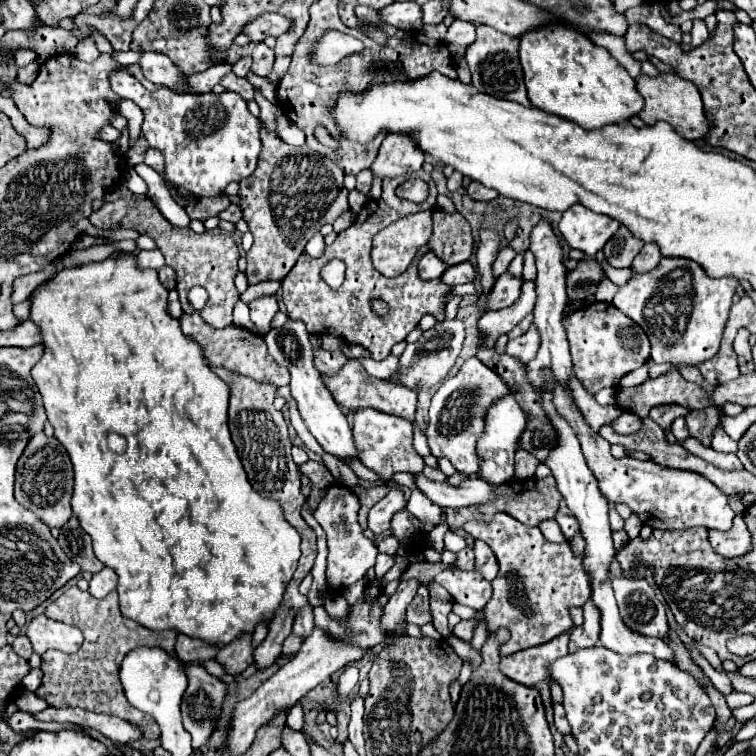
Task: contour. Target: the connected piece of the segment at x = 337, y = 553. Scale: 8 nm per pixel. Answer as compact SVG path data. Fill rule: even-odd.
M341 487L333 489L331 497L327 497L327 501L329 501L329 503L325 503L327 507L315 511L315 519L323 527L323 531L327 533L329 557L327 557L325 581L329 585L329 593L341 593L349 585L353 585L359 579L363 579L365 573L375 565L377 547L369 539L363 537L363 529L357 523L359 499L357 499L357 495L351 489L343 487L343 493L341 493ZM341 507L343 507L343 511L341 511Z

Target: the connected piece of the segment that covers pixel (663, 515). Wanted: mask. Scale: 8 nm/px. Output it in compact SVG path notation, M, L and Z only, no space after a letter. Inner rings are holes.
M541 369L541 377L545 377L545 385L553 397L553 405L557 413L573 427L579 437L585 461L599 481L599 491L609 503L625 503L631 511L635 511L641 521L653 529L689 529L689 527L707 527L727 531L731 529L735 513L727 503L727 495L713 485L707 477L695 471L683 469L669 469L655 465L653 461L639 461L631 457L615 459L611 455L611 443L605 441L597 431L593 431L581 409L571 399L573 395L567 393L563 385L559 385L551 373L551 369Z

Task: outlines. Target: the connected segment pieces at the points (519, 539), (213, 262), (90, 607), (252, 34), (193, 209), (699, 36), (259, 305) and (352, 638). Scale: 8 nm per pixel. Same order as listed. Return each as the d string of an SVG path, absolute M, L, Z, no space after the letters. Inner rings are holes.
M497 513L487 525L469 521L463 529L475 539L485 541L499 561L499 573L493 579L493 597L483 611L489 635L495 635L501 627L511 633L509 641L499 645L501 655L547 643L551 637L571 629L569 607L583 607L591 597L591 589L587 589L587 577L583 577L581 557L571 553L569 543L551 543L539 527L527 527L509 513Z
M147 196L118 199L115 203L103 203L103 207L93 211L89 219L95 227L103 227L103 229L131 227L131 229L137 229L139 233L147 233L149 237L153 237L159 251L165 255L165 263L169 267L173 267L177 273L177 291L179 291L183 311L187 311L187 313L195 311L191 307L187 295L189 295L191 287L201 285L209 293L207 305L199 311L201 317L213 327L225 327L225 325L233 323L233 315L231 315L233 305L239 301L239 291L233 283L233 279L237 275L239 247L235 245L235 241L229 235L211 233L211 231L205 231L199 235L189 227L183 227L183 229L175 227L159 213L159 209L149 201Z
M77 585L69 587L61 597L49 603L45 609L45 615L79 627L85 641L79 653L67 654L49 650L41 655L43 681L41 681L41 687L37 689L37 695L57 709L71 705L71 707L83 707L87 711L95 711L95 713L117 715L129 721L131 725L139 727L145 739L159 739L159 725L155 725L155 721L151 721L151 717L147 717L145 713L139 713L137 709L133 709L133 705L129 705L129 701L125 699L123 687L119 681L119 665L125 653L129 653L131 649L139 645L161 645L163 649L173 651L177 633L173 629L157 633L157 631L145 629L133 619L127 619L127 617L121 619L115 591L109 593L105 599L95 599L89 591L81 591ZM111 673L113 673L113 681L111 681Z
M261 13L255 19L251 19L245 27L243 27L243 35L247 35L251 41L259 43L263 41L267 35L279 37L281 33L285 33L289 29L289 19L279 15L279 13Z
M217 195L217 197L211 197L211 199L191 199L185 209L187 209L191 219L205 221L209 217L217 217L229 205L231 205L229 195Z
M695 19L691 29L692 42L690 44L681 44L682 49L687 52L695 47L700 46L708 39L709 32L704 20Z
M261 297L249 303L251 309L251 321L257 329L257 333L265 335L271 329L271 321L275 317L275 313L279 311L277 307L277 299L275 297Z
M383 579L369 581L365 587L363 597L349 609L351 611L351 625L343 625L343 621L335 621L327 615L323 607L315 607L315 625L329 633L335 641L359 645L359 647L373 647L385 641L385 633L379 627L379 613L381 607L375 607L377 597L383 591Z

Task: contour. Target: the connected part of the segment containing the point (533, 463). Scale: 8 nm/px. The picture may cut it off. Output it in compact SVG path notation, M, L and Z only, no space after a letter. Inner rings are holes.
M519 449L515 455L515 479L517 481L531 479L535 475L537 465L539 465L537 457L531 457L531 453L527 453L525 449Z

